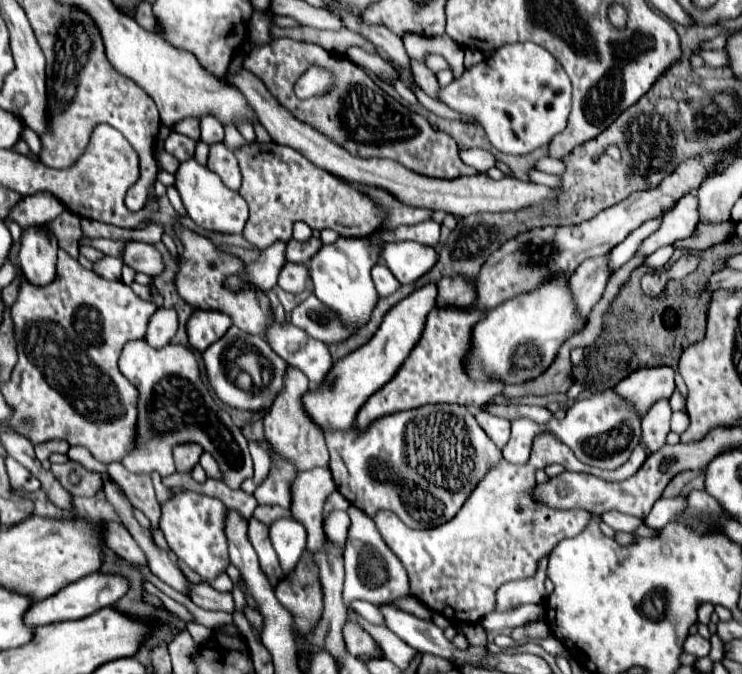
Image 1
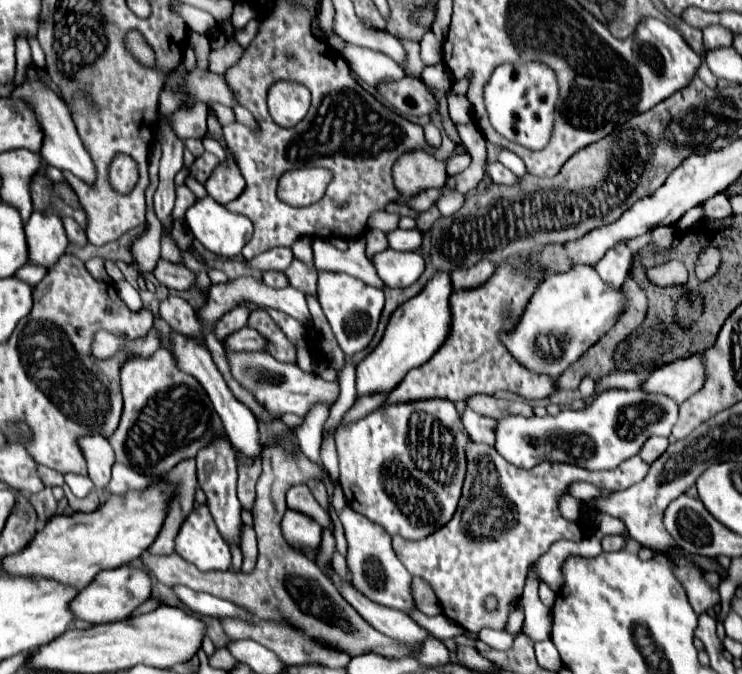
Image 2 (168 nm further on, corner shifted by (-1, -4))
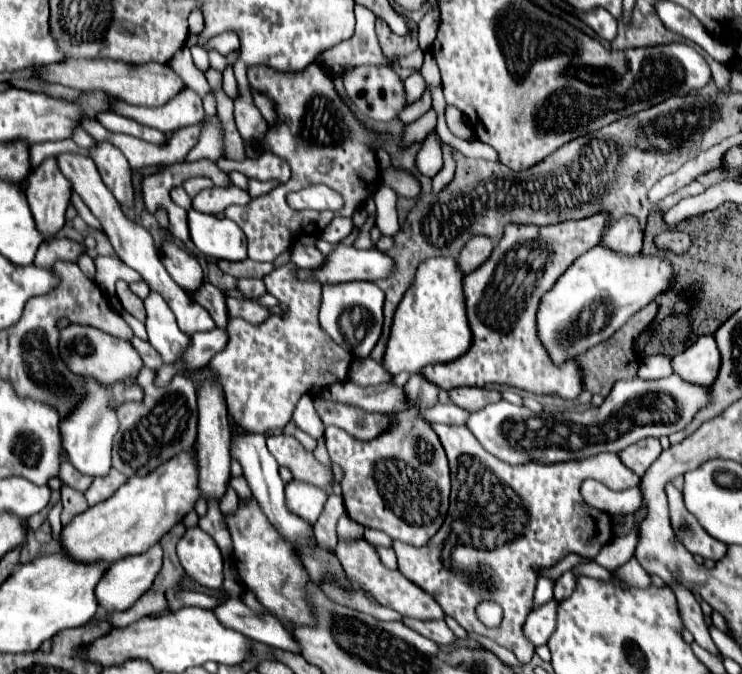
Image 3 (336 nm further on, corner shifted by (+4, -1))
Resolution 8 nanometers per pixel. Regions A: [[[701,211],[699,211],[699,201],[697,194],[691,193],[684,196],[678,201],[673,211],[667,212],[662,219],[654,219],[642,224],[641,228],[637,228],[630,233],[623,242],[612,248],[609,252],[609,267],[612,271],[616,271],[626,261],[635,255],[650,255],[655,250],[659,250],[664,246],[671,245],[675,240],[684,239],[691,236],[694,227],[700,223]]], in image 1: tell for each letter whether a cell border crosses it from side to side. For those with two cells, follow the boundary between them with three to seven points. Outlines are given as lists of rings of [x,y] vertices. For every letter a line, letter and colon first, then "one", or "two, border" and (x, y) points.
A: two, border (661, 219), (659, 227), (639, 244), (634, 252), (635, 254)

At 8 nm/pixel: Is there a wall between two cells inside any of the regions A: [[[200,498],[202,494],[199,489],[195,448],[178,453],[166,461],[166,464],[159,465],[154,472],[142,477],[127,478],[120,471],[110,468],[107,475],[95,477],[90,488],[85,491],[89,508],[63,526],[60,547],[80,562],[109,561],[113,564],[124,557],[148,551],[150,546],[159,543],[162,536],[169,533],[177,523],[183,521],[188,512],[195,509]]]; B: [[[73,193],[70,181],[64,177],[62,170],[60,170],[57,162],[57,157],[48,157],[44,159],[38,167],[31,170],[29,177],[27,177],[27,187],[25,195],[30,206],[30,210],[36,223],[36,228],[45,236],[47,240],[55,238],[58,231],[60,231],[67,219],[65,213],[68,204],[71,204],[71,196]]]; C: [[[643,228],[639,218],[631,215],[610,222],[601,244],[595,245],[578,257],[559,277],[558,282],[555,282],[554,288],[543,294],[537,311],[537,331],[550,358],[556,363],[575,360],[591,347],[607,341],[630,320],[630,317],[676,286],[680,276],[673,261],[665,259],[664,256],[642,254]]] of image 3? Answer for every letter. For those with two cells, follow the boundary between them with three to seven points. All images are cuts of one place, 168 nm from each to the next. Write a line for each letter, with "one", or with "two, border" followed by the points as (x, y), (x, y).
A: two, border (127, 478), (108, 498), (89, 507)
B: one
C: two, border (601, 244), (603, 243), (614, 250), (628, 254), (640, 252)

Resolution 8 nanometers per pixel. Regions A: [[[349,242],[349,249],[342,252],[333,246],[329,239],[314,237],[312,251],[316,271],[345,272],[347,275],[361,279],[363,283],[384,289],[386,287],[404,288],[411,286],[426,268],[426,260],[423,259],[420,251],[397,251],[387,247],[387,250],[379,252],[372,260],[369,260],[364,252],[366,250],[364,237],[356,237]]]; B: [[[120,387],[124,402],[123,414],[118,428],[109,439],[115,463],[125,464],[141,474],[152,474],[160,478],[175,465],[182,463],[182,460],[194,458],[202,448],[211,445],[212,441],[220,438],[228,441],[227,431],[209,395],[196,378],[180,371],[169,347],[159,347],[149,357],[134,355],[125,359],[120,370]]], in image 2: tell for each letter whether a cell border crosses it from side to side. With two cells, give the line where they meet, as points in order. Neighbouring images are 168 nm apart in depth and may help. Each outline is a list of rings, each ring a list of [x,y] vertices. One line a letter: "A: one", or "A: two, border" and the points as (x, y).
A: two, border (371, 260), (376, 273), (385, 287)
B: one

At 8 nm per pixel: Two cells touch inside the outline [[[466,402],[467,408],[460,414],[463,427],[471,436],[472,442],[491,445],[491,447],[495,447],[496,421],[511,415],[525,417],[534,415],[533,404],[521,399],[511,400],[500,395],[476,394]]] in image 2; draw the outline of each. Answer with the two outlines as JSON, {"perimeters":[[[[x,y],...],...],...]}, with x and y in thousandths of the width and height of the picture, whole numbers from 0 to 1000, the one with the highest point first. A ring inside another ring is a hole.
{"perimeters":[[[[642,585],[628,593],[628,602],[650,614],[666,620],[668,625],[675,623],[681,617],[702,616],[716,619],[720,616],[720,604],[716,596],[702,592],[677,591],[674,586],[655,588],[651,585]]],[[[628,605],[620,614],[620,623],[624,626],[624,634],[635,647],[636,656],[662,660],[667,663],[668,654],[668,623],[658,617],[650,617],[644,611],[639,611],[635,605]]]]}

